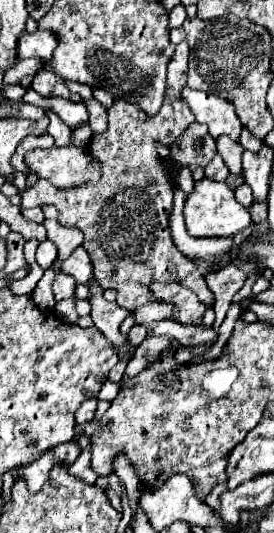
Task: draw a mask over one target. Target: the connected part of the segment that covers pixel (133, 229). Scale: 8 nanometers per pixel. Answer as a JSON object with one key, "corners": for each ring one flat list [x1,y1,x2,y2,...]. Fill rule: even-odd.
{"corners":[[182,41,176,45,174,57,168,65,168,89,164,97,162,111,154,117,146,117,138,105,126,103,126,101,114,101,114,105,108,109,108,131,102,135,96,135,90,139,88,151,90,155,102,163,102,179,98,185,88,185,88,187,76,187,76,189,58,189,46,179,38,179,28,191,22,193,22,205,20,209,32,209,36,203,48,203,54,205,60,213,58,221,66,227,78,227,84,233,84,249,92,257,94,265,94,277,102,287,110,287,118,293,118,307,126,311,136,311,138,307,154,301,154,293,150,293,152,283,172,283,176,281,178,285,188,287,190,291,196,293,198,301,204,305,214,305,214,293,208,289,204,275,196,267,194,261,190,261,186,255,182,255,168,231,168,213,172,209,172,185,168,183,164,163,160,161,156,153,156,143,160,145,170,145,192,121,194,115,190,113,190,107,186,101,182,101,182,89,186,87,186,73,188,73,188,43]]}

